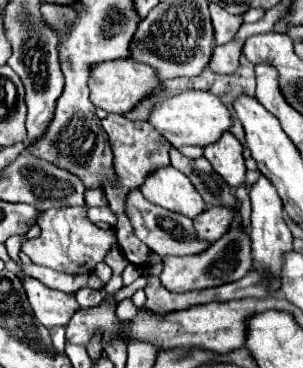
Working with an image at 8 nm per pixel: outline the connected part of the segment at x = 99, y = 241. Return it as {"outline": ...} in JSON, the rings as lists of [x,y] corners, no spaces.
{"outline":[[[61,207],[61,209],[49,209],[41,213],[39,219],[41,237],[39,239],[27,239],[21,245],[21,251],[33,261],[34,264],[63,271],[69,275],[77,273],[89,273],[95,269],[99,261],[105,259],[105,255],[117,245],[117,239],[113,231],[103,231],[97,225],[93,225],[87,219],[87,207]]]}

